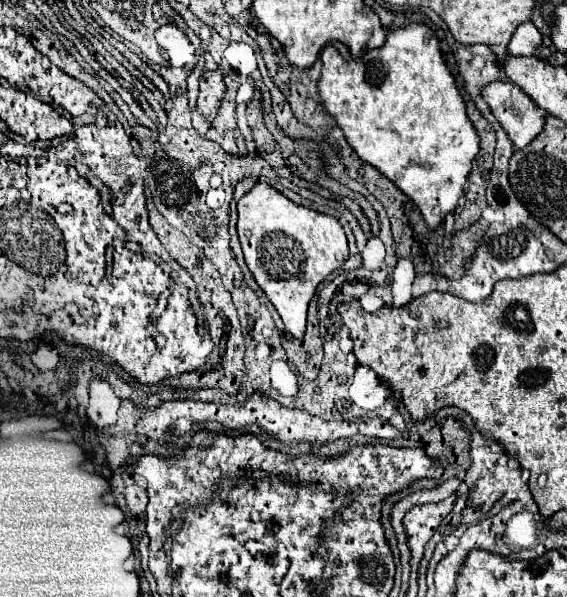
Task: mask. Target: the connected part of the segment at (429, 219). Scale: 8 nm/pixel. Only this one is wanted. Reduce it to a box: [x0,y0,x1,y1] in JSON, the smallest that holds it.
[317,23,479,229]

